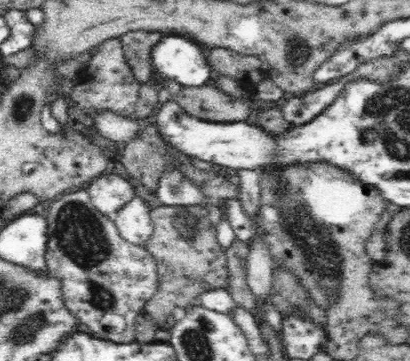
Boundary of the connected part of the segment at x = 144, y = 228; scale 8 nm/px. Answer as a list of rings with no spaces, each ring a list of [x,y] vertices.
[[[137,196],[129,204],[121,207],[112,216],[120,236],[129,243],[145,248],[152,235],[152,222],[149,218],[150,210],[151,207]]]

